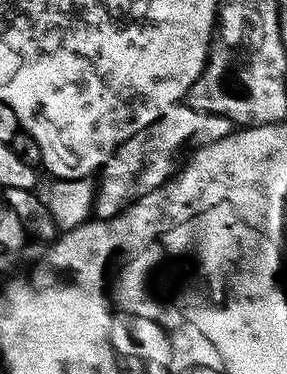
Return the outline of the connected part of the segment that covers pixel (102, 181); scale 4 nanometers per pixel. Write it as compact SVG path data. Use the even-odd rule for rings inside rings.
M187 105L166 109L158 121L134 133L100 168L92 205L95 218L112 219L121 215L130 204L164 186L200 147L232 134L233 130L234 124L226 117L209 111L195 111Z

